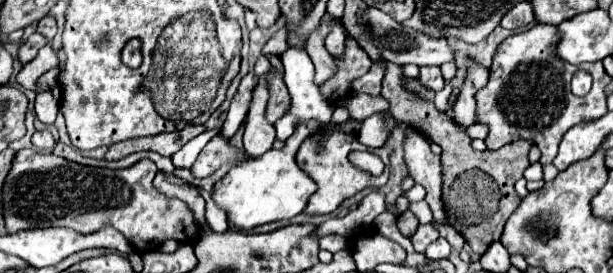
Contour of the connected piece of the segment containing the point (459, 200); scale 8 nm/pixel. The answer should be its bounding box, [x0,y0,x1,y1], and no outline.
[383,62,531,254]

